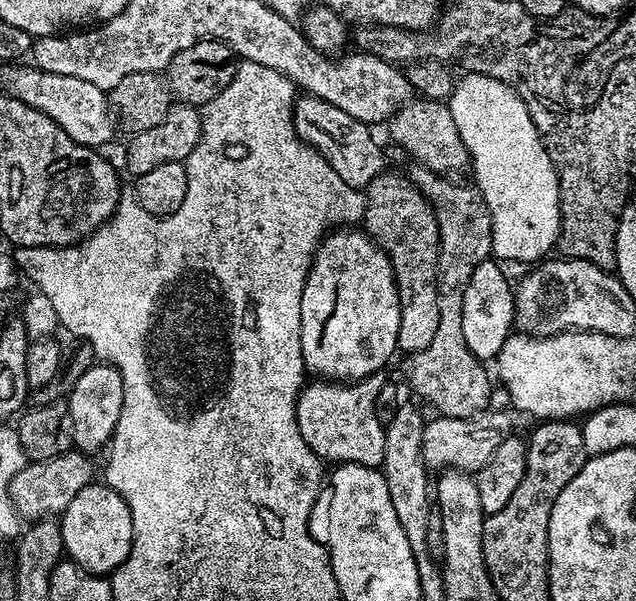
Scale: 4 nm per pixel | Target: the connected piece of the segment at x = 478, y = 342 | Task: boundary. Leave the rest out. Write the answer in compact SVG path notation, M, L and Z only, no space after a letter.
M490 259L479 263L479 267L475 267L475 271L471 275L471 279L467 282L467 291L463 291L463 338L467 343L467 347L473 352L478 360L484 363L492 362L499 355L499 351L503 347L503 343L511 335L513 324L513 299L515 296L514 286L509 285L509 281L505 278L505 273L501 269L502 266L496 260Z

